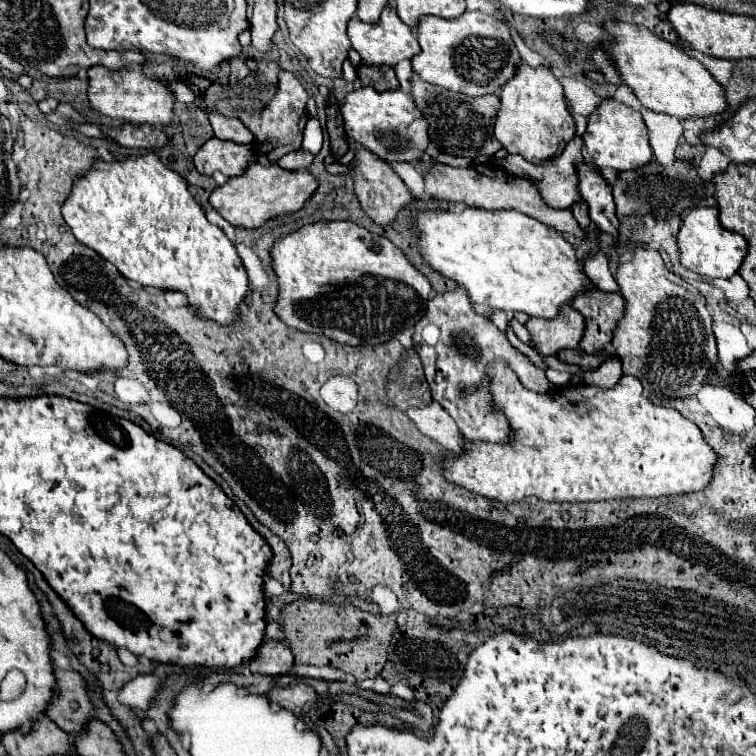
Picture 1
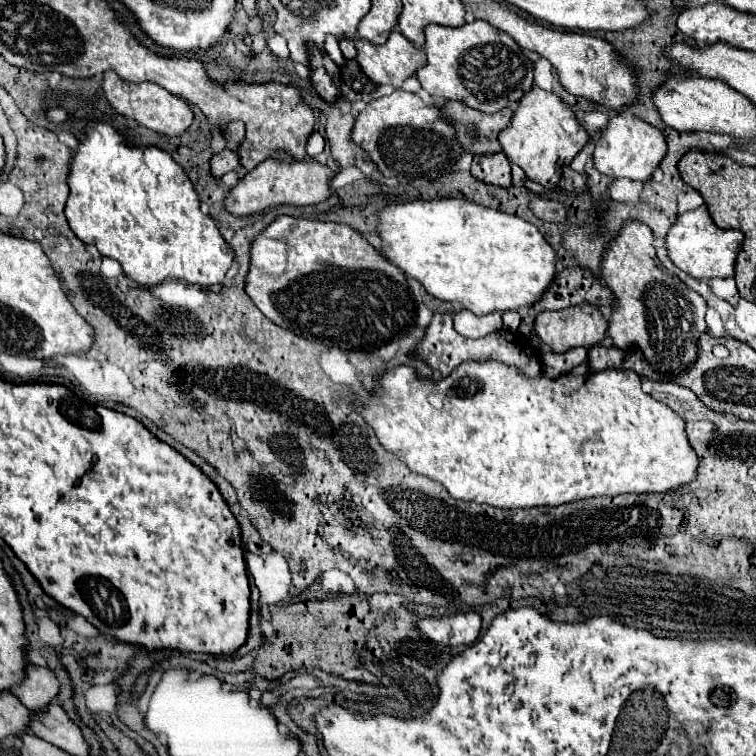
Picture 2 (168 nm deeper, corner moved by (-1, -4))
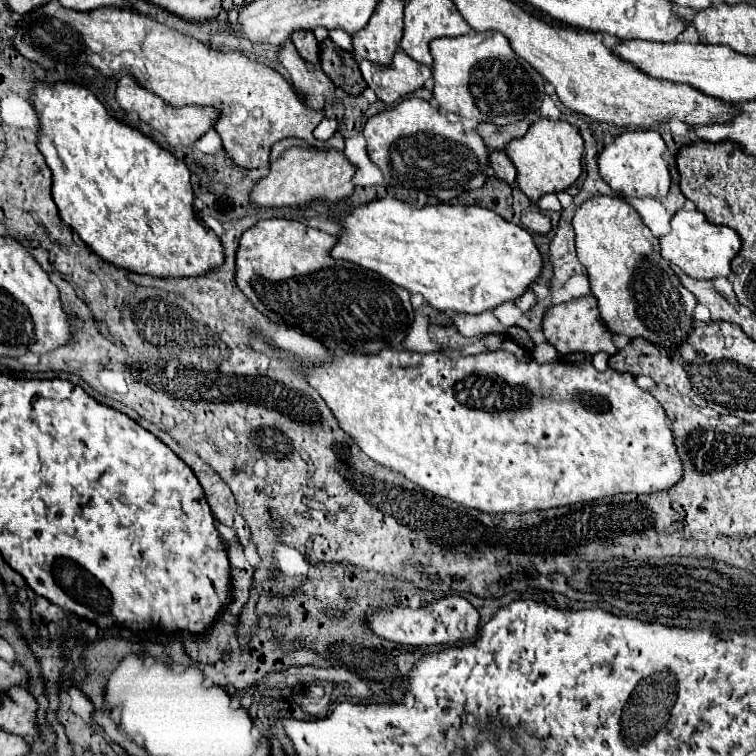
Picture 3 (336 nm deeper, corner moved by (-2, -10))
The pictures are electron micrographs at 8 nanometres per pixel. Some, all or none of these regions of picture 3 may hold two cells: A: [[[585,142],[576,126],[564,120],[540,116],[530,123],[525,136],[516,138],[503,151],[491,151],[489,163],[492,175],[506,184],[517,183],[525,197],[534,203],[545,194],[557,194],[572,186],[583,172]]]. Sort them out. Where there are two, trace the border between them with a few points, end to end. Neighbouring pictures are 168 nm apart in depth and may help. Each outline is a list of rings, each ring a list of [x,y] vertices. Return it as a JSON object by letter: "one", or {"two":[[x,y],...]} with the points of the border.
{"A":{"two":[[503,150],[514,166],[516,182]]}}

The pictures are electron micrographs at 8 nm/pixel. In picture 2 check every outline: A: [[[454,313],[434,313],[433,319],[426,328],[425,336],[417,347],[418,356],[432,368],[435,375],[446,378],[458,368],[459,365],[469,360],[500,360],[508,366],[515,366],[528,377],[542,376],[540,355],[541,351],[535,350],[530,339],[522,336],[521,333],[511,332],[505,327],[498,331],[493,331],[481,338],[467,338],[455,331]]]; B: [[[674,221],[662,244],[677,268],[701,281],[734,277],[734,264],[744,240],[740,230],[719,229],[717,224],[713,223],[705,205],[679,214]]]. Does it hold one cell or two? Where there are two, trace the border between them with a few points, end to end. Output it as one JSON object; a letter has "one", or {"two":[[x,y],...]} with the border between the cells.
{"A":"one","B":"one"}

